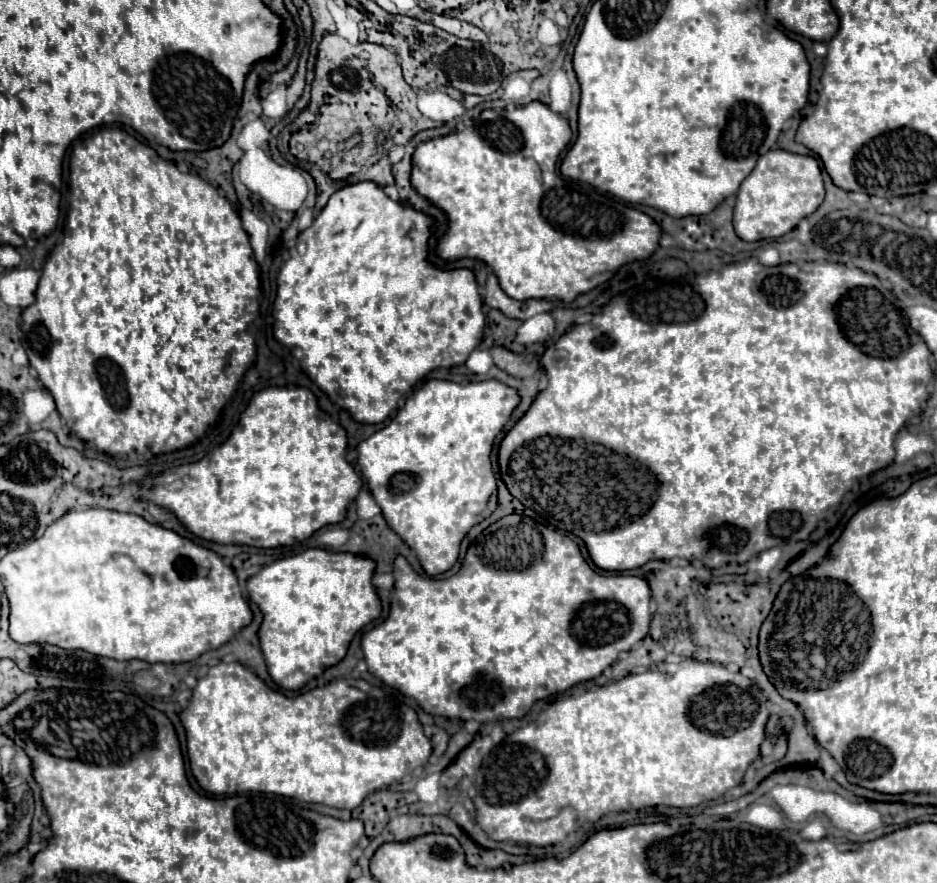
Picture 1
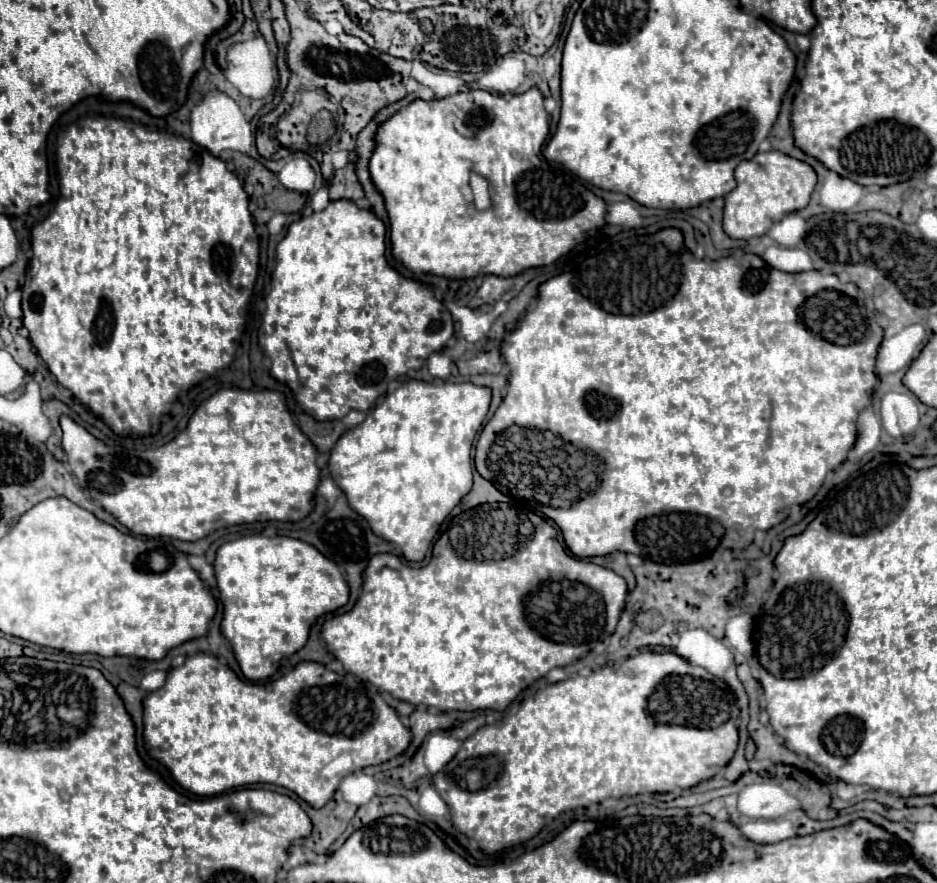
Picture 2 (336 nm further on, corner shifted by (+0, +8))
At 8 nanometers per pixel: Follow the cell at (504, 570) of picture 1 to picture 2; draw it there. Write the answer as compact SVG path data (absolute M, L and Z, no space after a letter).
M486 503L486 505L478 505L474 509L468 509L450 521L448 529L442 531L442 535L434 543L430 563L422 569L406 567L392 553L374 555L364 571L364 587L362 587L360 601L356 603L356 607L352 611L328 619L322 625L322 639L328 643L330 653L338 661L342 661L346 671L366 679L380 691L386 691L400 701L408 701L412 705L436 707L442 711L478 711L478 709L504 711L516 699L516 695L522 689L526 689L530 683L544 677L554 667L562 667L572 661L578 661L580 657L584 657L592 651L592 645L610 637L620 621L620 613L624 609L626 595L628 595L628 585L626 585L624 577L616 575L612 569L606 569L606 567L600 567L600 565L588 563L588 561L580 561L580 559L568 555L566 549L558 541L556 529L544 517L536 515L534 511L516 509L508 503Z

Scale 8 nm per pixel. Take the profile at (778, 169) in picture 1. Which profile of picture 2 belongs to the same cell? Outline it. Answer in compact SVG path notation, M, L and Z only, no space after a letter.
M782 151L756 153L752 159L742 161L736 167L736 189L726 195L724 205L724 231L732 239L752 239L766 235L774 223L784 215L800 211L808 205L816 185L816 171Z

